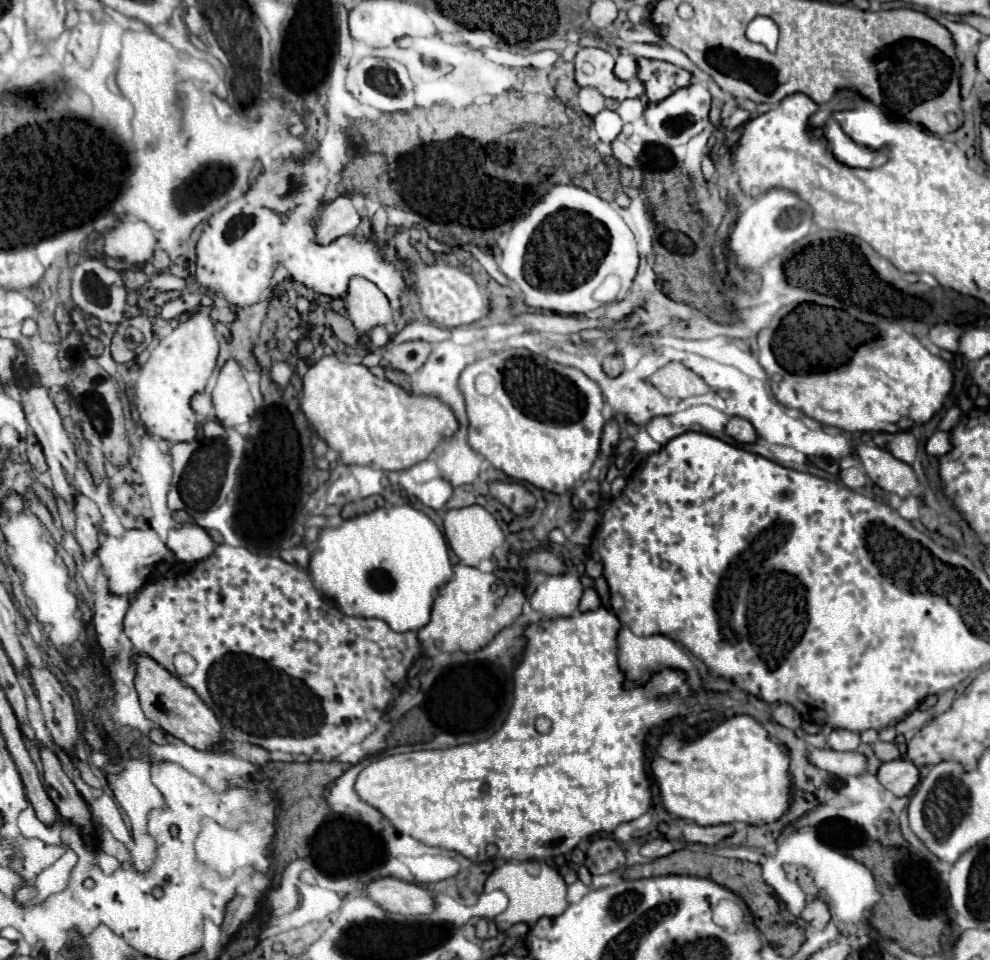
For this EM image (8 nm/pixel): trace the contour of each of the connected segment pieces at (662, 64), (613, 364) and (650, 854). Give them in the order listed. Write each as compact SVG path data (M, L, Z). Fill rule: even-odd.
M638 59L638 79L644 83L648 99L652 103L660 103L660 99L688 87L692 83L692 73L668 61Z
M616 351L616 353L610 353L602 359L602 367L604 371L610 375L610 377L616 377L620 371L622 371L622 355Z
M654 839L654 841L648 841L640 847L640 853L648 859L660 859L660 857L666 857L670 853L674 853L674 847L668 839Z

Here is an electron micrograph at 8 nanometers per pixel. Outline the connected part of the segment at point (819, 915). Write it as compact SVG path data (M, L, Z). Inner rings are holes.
M814 897L814 899L808 901L806 907L802 909L802 919L804 919L808 925L812 925L812 927L822 929L822 927L826 927L826 923L830 921L830 909L828 909L828 905L826 905L822 899Z

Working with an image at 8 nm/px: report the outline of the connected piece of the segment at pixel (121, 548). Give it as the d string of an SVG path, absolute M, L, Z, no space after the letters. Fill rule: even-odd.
M132 529L132 531L126 531L122 539L102 535L98 559L104 565L104 573L108 577L110 591L116 595L134 595L146 583L146 579L156 563L160 563L160 561L174 563L172 553L168 551L168 547L160 541L160 537L152 529ZM136 567L142 567L142 571L136 573Z

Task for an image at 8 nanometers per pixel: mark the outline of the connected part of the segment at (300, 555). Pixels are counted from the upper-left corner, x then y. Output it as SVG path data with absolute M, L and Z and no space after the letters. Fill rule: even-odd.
M292 547L292 549L286 549L286 551L280 551L280 557L286 561L286 563L292 563L292 565L298 565L298 567L308 567L310 563L310 551L306 547Z

